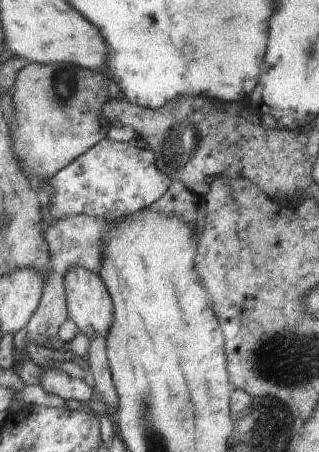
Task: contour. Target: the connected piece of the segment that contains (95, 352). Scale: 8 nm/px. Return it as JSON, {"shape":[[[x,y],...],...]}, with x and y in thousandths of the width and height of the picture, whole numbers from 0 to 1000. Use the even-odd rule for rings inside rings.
{"shape":[[[326,739],[282,748],[279,781],[270,799],[279,803],[295,834],[295,869],[317,876],[348,912],[361,912],[373,894],[373,878],[364,867],[345,799],[335,792],[335,754]]]}

